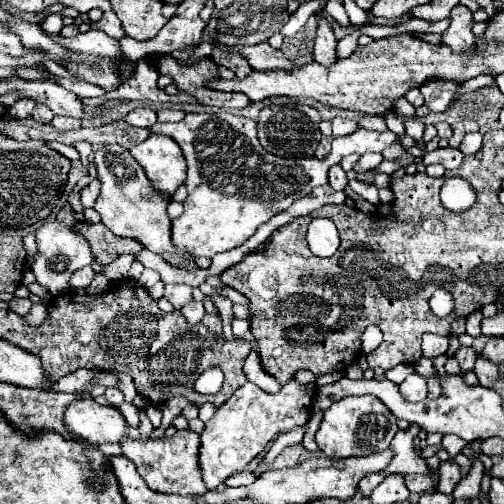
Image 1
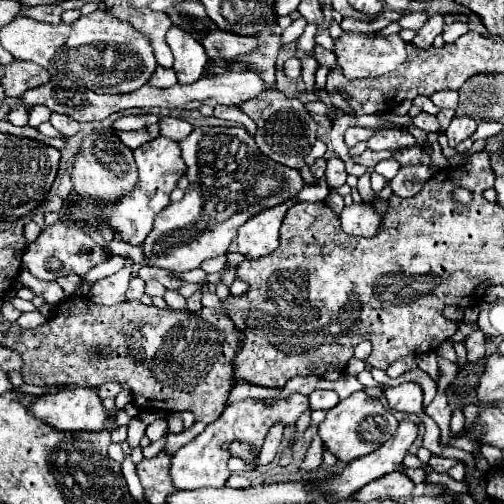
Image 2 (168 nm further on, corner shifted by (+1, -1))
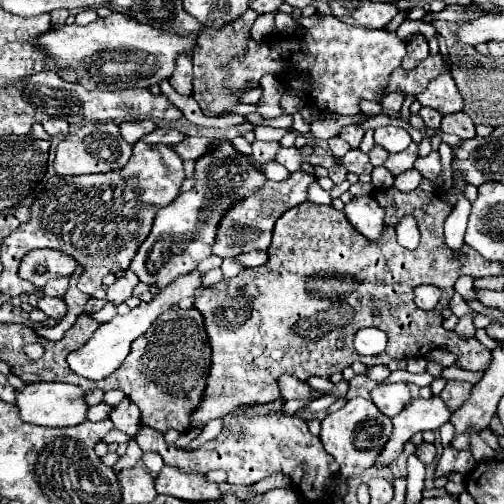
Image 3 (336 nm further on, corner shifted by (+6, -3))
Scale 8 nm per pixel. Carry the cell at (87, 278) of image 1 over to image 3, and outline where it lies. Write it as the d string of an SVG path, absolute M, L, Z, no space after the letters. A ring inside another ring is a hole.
M58 277L58 279L52 279L48 281L44 287L42 287L42 293L48 295L48 297L62 297L68 289L68 279L66 277Z

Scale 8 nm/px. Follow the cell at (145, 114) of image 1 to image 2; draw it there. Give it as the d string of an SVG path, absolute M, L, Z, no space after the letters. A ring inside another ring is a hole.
M129 115L129 117L119 117L113 127L121 129L121 131L139 131L145 129L153 123L157 123L159 117L157 115Z

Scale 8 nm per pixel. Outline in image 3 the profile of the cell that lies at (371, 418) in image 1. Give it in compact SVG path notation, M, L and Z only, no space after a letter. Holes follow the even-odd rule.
M356 397L348 401L340 411L330 413L322 421L320 439L324 449L336 459L340 465L340 483L344 485L350 477L360 475L362 471L374 467L376 457L382 453L386 441L392 435L392 421L384 413L378 411L378 407L370 399Z

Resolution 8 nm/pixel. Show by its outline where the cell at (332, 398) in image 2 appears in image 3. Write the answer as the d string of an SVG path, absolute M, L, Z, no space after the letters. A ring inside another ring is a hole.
M292 375L278 377L278 385L282 399L308 399L310 395L310 387Z

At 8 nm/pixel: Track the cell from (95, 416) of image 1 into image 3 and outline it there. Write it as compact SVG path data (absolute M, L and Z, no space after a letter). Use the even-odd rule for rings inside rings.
M26 383L24 389L16 391L16 407L20 419L32 425L44 427L70 427L86 421L88 405L84 401L84 391L78 385L68 383Z

